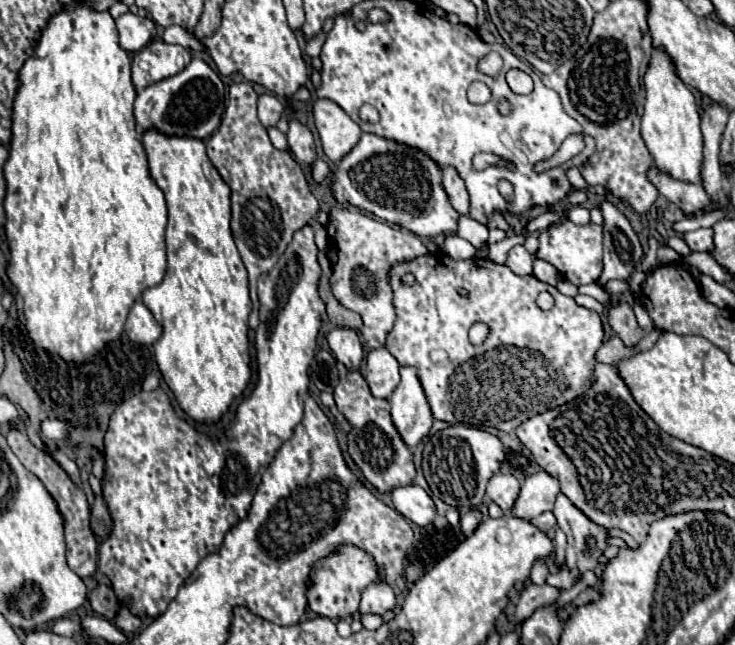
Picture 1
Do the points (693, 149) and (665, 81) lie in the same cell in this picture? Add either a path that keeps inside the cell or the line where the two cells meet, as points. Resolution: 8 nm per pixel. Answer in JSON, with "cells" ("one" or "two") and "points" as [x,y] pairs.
{"cells":"one","points":[[682,150]]}

